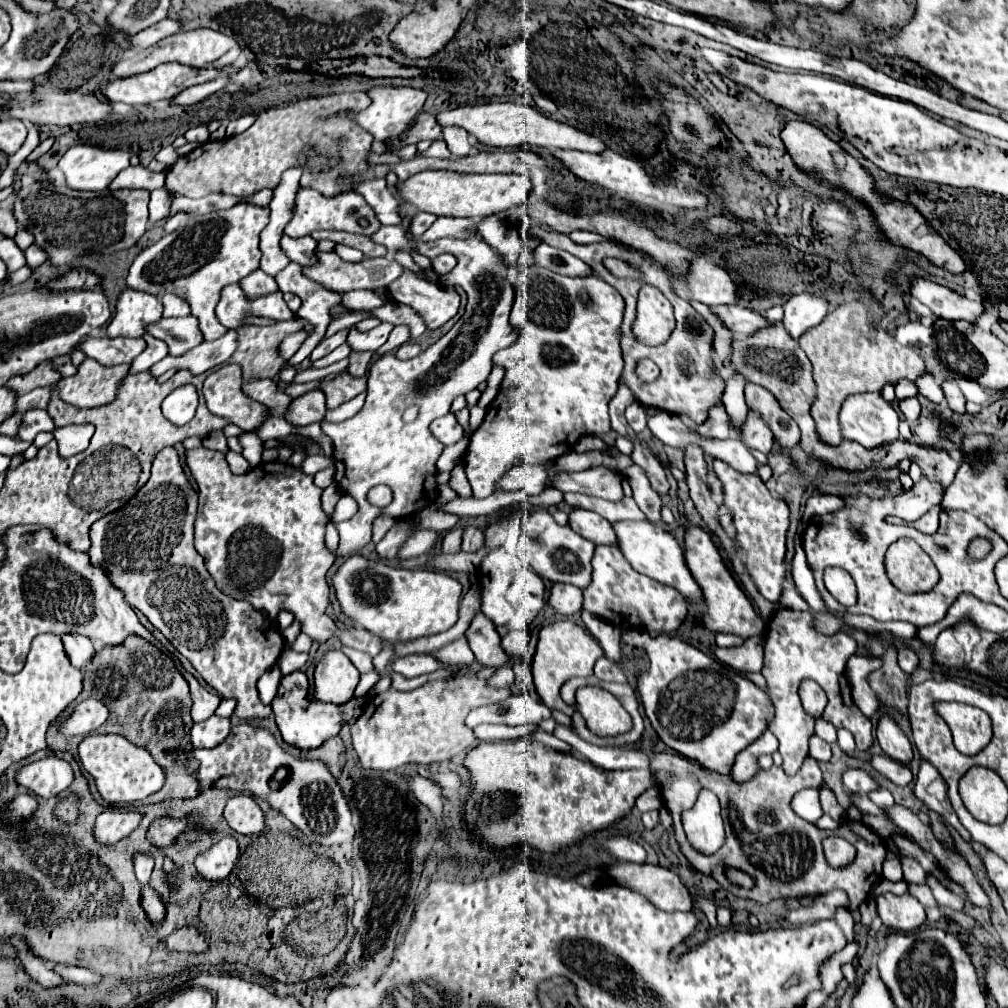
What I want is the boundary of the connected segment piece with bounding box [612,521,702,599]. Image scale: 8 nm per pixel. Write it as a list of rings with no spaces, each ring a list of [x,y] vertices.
[[[616,521],[616,523],[612,523],[612,527],[616,529],[620,551],[624,553],[628,563],[638,573],[644,573],[644,575],[648,575],[648,577],[652,577],[652,579],[656,579],[660,583],[666,583],[666,585],[678,589],[688,599],[702,597],[700,587],[696,585],[694,577],[690,575],[690,571],[686,567],[684,551],[676,543],[672,533],[668,533],[666,529],[662,529],[660,525],[650,523],[650,521]]]

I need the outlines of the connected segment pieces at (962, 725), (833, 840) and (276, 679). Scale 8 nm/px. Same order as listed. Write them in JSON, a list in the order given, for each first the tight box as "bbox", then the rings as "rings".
[{"bbox":[936,702,992,755],"rings":[[[938,702],[936,711],[948,723],[954,745],[964,755],[974,755],[992,739],[992,723],[982,709],[957,702]]]},{"bbox":[824,837,856,867],"rings":[[[828,837],[824,839],[824,853],[826,853],[826,859],[832,861],[832,867],[841,867],[854,859],[856,849],[840,837]]]},{"bbox":[258,665,282,705],"rings":[[[274,665],[272,669],[268,669],[268,673],[264,673],[262,677],[260,677],[260,681],[258,681],[258,691],[260,691],[260,699],[266,703],[266,705],[270,705],[272,703],[272,699],[274,699],[274,695],[276,695],[276,689],[278,689],[278,683],[280,683],[280,677],[282,677],[282,673],[280,673],[280,669]]]}]

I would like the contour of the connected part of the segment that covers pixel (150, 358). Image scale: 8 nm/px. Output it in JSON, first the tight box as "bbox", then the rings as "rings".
{"bbox":[132,335,168,373],"rings":[[[144,335],[144,341],[148,343],[148,347],[144,349],[144,353],[140,357],[134,359],[132,373],[148,371],[152,365],[156,365],[158,361],[162,361],[168,355],[168,347],[164,345],[164,341],[158,341],[156,337],[148,337],[148,335]]]}

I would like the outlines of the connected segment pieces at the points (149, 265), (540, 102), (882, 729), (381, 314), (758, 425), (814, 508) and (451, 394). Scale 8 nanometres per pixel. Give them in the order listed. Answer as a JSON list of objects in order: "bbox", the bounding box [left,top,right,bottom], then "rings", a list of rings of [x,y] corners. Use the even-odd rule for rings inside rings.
[{"bbox":[126,203,268,341],"rings":[[[236,203],[224,211],[212,211],[204,215],[194,215],[186,225],[164,235],[154,245],[146,247],[132,263],[126,283],[130,289],[146,291],[152,295],[162,295],[166,291],[188,301],[192,315],[198,317],[204,341],[214,341],[222,337],[228,329],[216,319],[216,301],[220,301],[220,289],[224,285],[236,283],[258,269],[260,249],[258,235],[268,225],[268,207],[258,207],[252,203]]]},{"bbox":[534,95,558,115],"rings":[[[536,95],[534,101],[536,101],[536,107],[538,107],[540,111],[544,111],[546,115],[554,115],[556,109],[558,109],[556,103],[554,103],[550,97],[546,97],[546,95]]]},{"bbox":[876,715,914,765],"rings":[[[882,715],[878,719],[878,727],[876,727],[876,739],[882,747],[882,751],[902,763],[902,765],[908,765],[912,759],[914,759],[914,753],[912,753],[912,745],[906,737],[906,733],[900,729],[900,725],[896,721],[892,721],[890,715]]]},{"bbox":[368,303,424,339],"rings":[[[384,303],[382,307],[378,309],[372,309],[368,311],[372,317],[380,319],[380,321],[386,321],[386,323],[392,323],[392,325],[408,325],[412,329],[413,334],[411,333],[411,339],[416,339],[424,333],[424,323],[422,319],[412,311],[408,309],[406,305],[400,305],[400,303]]]},{"bbox":[740,413,774,453],"rings":[[[748,413],[746,425],[742,427],[740,437],[750,449],[758,449],[762,453],[768,453],[774,443],[774,435],[768,429],[768,423],[760,417],[760,413]]]},{"bbox":[804,493,842,521],"rings":[[[814,493],[814,495],[808,497],[808,501],[806,501],[806,507],[804,507],[804,521],[806,521],[808,517],[814,517],[814,515],[832,513],[832,511],[836,511],[836,509],[840,509],[840,507],[842,507],[840,497]]]},{"bbox":[320,225,518,557],"rings":[[[382,225],[371,239],[375,243],[386,245],[390,253],[416,251],[430,259],[431,256],[437,256],[438,252],[456,255],[458,265],[452,273],[442,277],[442,283],[460,285],[468,295],[468,305],[454,327],[436,343],[420,351],[416,357],[400,361],[394,353],[386,353],[384,357],[376,359],[368,369],[366,403],[354,417],[342,423],[320,421],[322,431],[334,443],[334,481],[344,493],[352,495],[360,507],[352,519],[336,523],[336,529],[340,533],[338,555],[342,557],[352,555],[354,551],[360,551],[364,545],[370,543],[372,521],[380,513],[386,513],[394,519],[404,519],[418,511],[420,499],[422,509],[436,499],[434,463],[442,453],[442,445],[440,441],[436,441],[436,437],[432,437],[430,423],[436,417],[446,415],[458,395],[466,395],[468,391],[484,383],[492,371],[492,355],[500,349],[510,347],[518,337],[516,329],[508,321],[514,303],[514,285],[508,281],[508,267],[502,255],[492,245],[478,237],[466,241],[438,239],[423,243],[418,239],[408,239],[406,231],[400,225]],[[412,403],[420,409],[418,417],[412,423],[404,423],[402,413]],[[376,485],[388,485],[392,489],[394,499],[384,509],[374,507],[366,497],[368,491]]]}]

